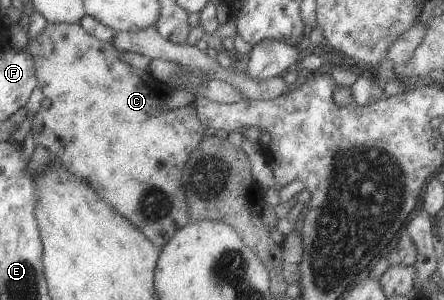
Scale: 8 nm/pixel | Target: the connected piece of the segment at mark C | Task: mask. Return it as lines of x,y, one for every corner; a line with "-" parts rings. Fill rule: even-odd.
47,23
39,37
29,39
27,49
34,60
38,86
51,100
49,109
40,108
29,117
35,143
58,158
68,173
85,179
100,199
141,229
157,249
163,249
179,229
191,222
182,172
206,130
198,119
195,103
168,109
169,86
155,80
148,70
135,69
122,61
113,44
92,37
80,24

